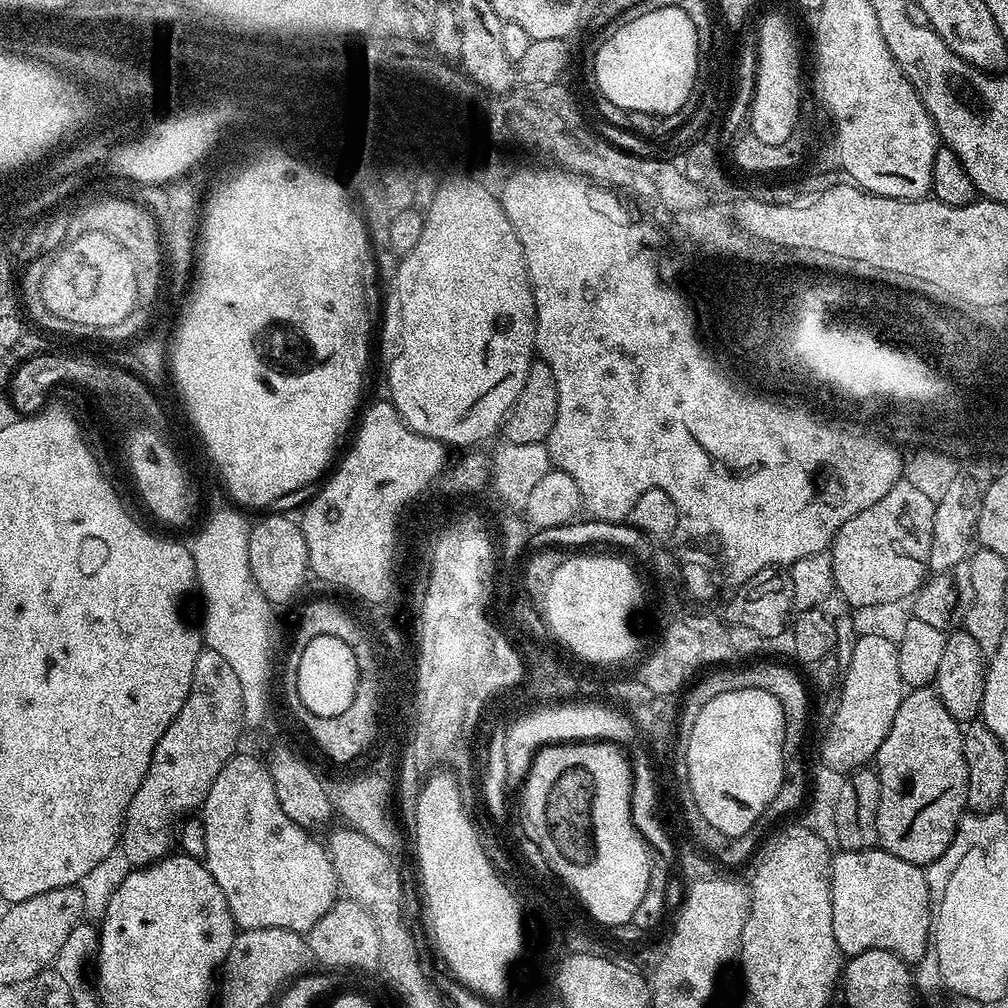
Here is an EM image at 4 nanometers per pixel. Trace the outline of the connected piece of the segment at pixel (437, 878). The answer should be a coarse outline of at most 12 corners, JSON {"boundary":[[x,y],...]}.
{"boundary":[[448,776],[419,789],[418,883],[435,951],[504,985],[516,904]]}

